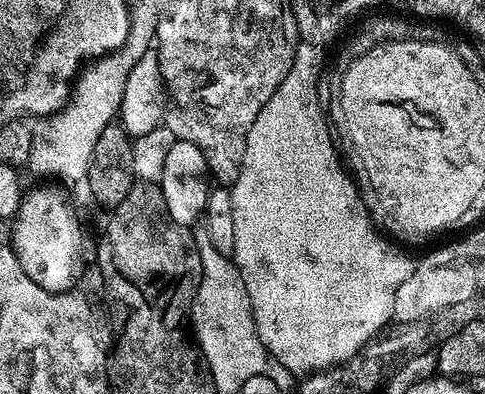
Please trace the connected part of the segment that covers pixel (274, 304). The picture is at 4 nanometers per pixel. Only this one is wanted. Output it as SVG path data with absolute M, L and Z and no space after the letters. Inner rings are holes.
M304 47L303 50L296 48L296 56L290 73L286 73L274 97L270 97L270 101L262 105L262 113L258 113L254 125L250 125L238 181L230 187L232 191L230 206L234 221L234 249L231 258L240 271L242 281L246 285L246 293L250 293L250 305L254 325L258 329L258 337L262 337L262 345L266 345L270 354L296 377L308 377L313 373L328 373L331 367L336 367L339 363L340 366L347 365L367 342L393 322L392 287L402 285L404 275L408 275L408 263L404 263L404 259L396 259L396 255L392 255L391 252L384 251L381 243L377 242L376 236L369 231L368 224L364 222L364 211L361 211L360 203L357 202L356 195L353 195L352 187L348 186L348 180L336 167L332 149L328 146L328 137L324 132L324 124L320 122L320 115L316 108L315 92L312 90L313 72L317 71L317 64L317 53L308 47Z

